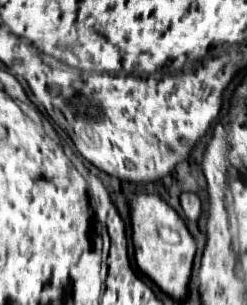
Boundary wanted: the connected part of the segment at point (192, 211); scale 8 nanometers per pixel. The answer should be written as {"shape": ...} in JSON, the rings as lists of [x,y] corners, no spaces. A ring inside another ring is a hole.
{"shape":[[[182,193],[180,203],[182,203],[182,209],[184,209],[184,213],[186,213],[186,217],[188,217],[190,221],[196,221],[196,219],[200,217],[200,213],[202,213],[202,203],[200,203],[198,195],[194,195],[194,193]]]}

